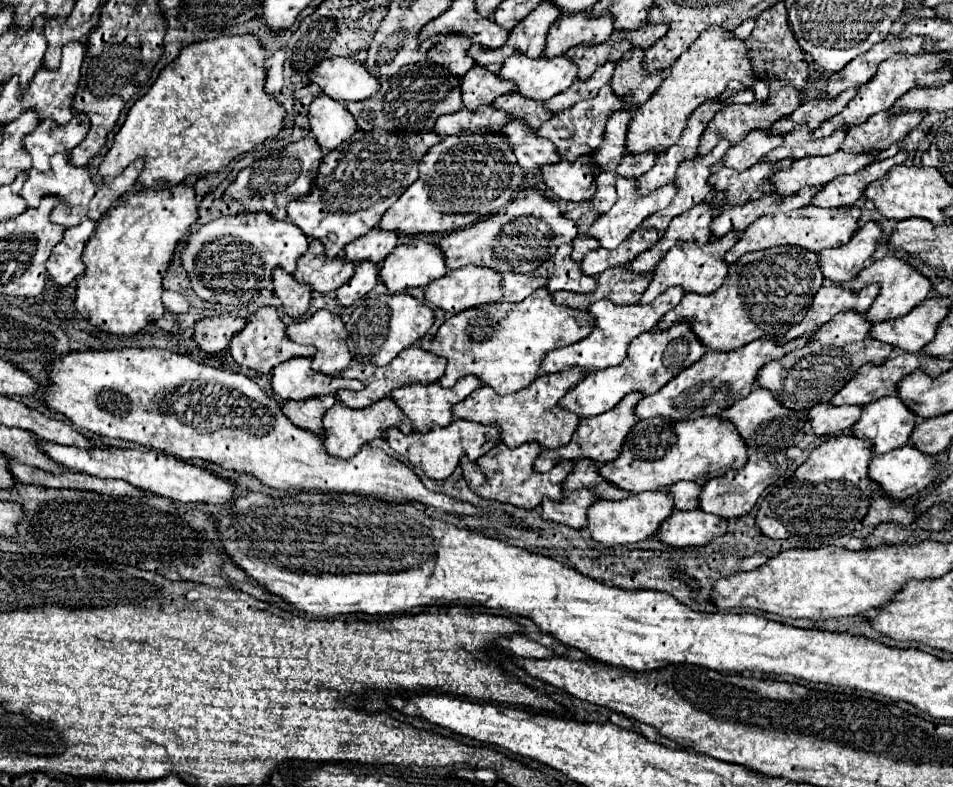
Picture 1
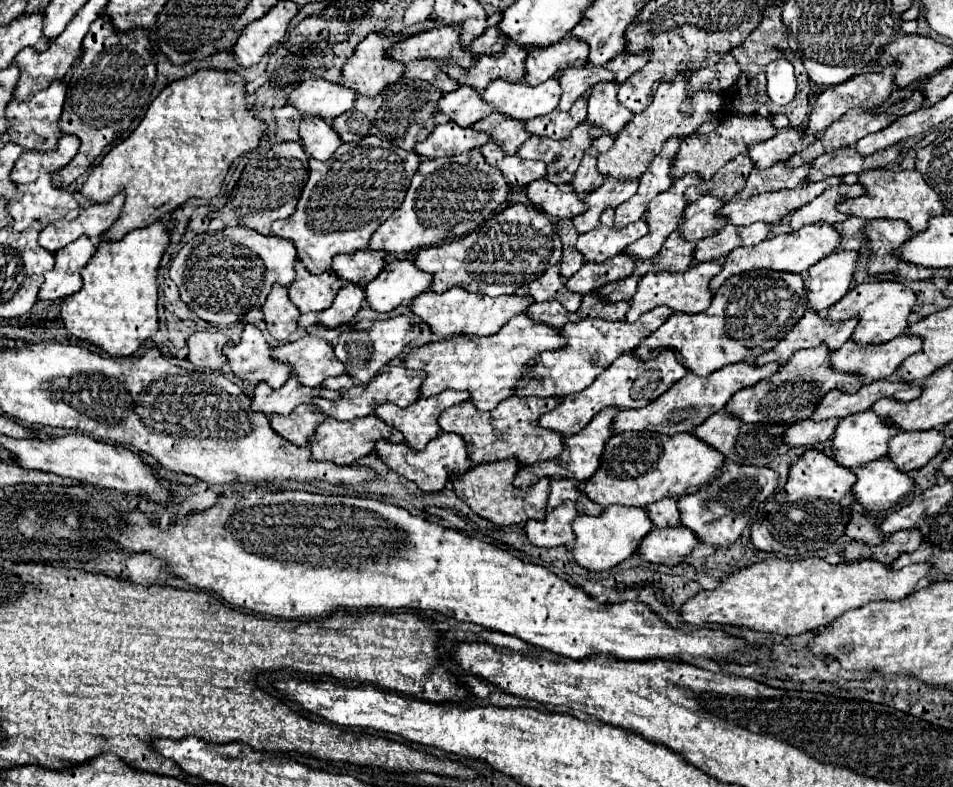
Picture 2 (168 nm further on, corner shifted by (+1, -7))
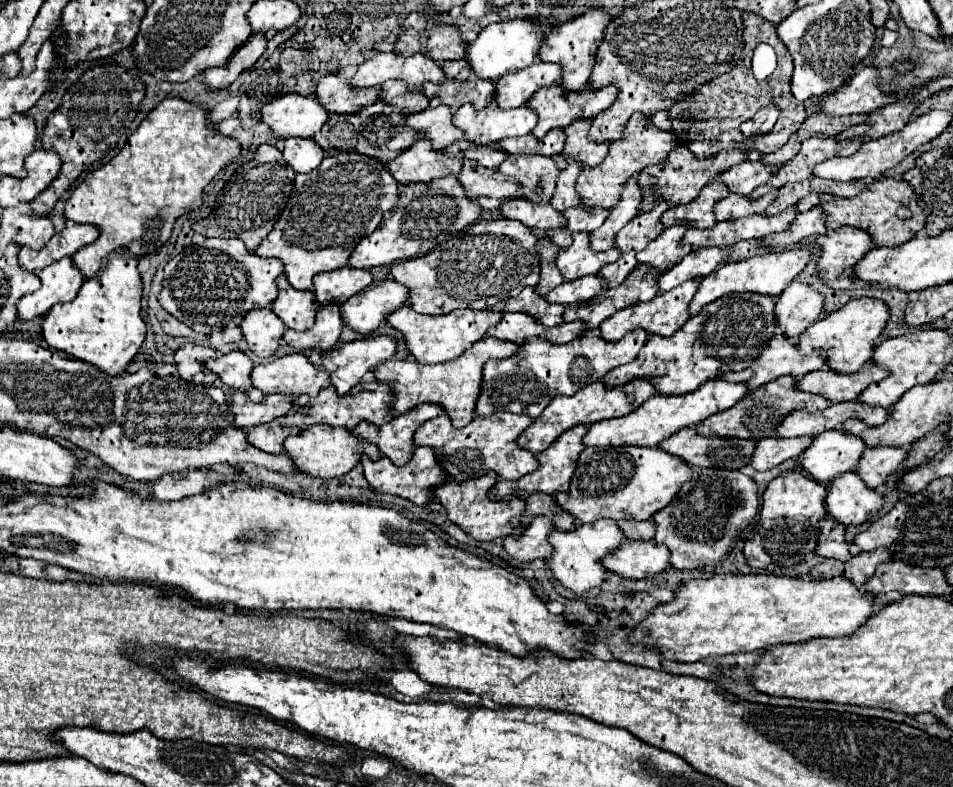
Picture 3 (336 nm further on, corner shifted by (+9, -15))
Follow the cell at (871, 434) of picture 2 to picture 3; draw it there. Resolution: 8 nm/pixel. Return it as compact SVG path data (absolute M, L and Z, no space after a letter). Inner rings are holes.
M826 431L826 433L816 435L814 441L810 443L810 447L800 453L798 469L816 483L830 483L836 475L846 473L846 471L854 471L864 449L866 449L866 445L856 435L846 435L842 431Z

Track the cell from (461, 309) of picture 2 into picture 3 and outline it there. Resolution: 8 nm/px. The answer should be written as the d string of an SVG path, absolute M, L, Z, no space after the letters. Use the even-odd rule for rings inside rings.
M408 305L400 307L398 311L394 311L392 315L388 315L386 323L394 329L398 329L406 341L408 353L414 355L414 359L418 363L446 363L456 359L466 347L470 347L470 343L476 343L478 339L482 339L486 335L486 331L490 327L494 327L498 321L502 319L502 313L498 311L474 311L474 309L456 309L448 315L440 315L440 317L430 317L430 315L420 315L416 311L412 311Z

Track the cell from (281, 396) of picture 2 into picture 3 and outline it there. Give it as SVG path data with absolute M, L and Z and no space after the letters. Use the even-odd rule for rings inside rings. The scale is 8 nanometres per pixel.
M234 391L230 409L234 413L232 425L240 429L270 423L290 411L298 411L298 407L292 403L292 397L288 395L266 395L262 403L252 403L242 391Z

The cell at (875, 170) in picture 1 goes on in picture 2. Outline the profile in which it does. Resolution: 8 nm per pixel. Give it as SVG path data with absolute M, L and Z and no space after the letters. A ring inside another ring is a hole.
M840 183L838 187L826 189L820 197L812 199L802 209L798 209L798 211L792 213L792 221L790 221L792 229L800 229L802 225L816 223L820 219L828 221L832 225L840 223L840 221L846 221L848 215L838 211L838 203L844 201L844 199L850 199L850 197L860 197L864 193L866 193L866 187L860 185L860 183L854 183L854 185Z

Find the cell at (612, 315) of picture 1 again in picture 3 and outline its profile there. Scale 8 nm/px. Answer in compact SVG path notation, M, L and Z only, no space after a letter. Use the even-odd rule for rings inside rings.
M636 329L616 343L598 339L598 335L582 335L566 345L544 343L542 339L526 339L518 353L508 359L490 359L482 371L482 387L476 401L476 415L492 415L496 411L524 413L538 417L556 395L574 395L578 387L600 381L610 369L632 363L646 343L646 333Z

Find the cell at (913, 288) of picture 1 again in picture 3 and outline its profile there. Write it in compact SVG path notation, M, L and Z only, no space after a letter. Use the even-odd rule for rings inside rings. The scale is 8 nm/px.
M868 297L854 299L842 309L830 313L828 317L808 327L808 331L804 331L798 337L796 347L802 355L810 355L812 351L818 351L822 359L828 363L828 369L836 373L844 373L844 375L856 373L862 369L864 363L870 361L874 351L874 341L880 337L886 321L888 321L888 307L882 301Z

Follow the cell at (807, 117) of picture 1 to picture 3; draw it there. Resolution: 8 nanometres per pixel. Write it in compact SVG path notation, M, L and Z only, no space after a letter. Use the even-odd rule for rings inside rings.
M744 161L728 171L724 171L722 175L718 175L718 181L724 183L728 187L730 193L738 193L738 195L748 195L752 193L758 185L764 185L770 181L770 177L774 175L778 167L764 167L760 161Z

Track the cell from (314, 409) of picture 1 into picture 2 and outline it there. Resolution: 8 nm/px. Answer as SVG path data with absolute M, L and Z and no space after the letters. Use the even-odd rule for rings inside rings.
M304 403L292 411L292 415L270 415L272 427L284 439L296 445L308 445L316 427L326 419L326 415L312 403Z

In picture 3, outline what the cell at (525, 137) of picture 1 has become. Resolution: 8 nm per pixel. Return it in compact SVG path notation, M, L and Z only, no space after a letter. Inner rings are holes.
M464 161L458 181L466 191L466 197L476 201L482 209L494 209L508 199L522 197L520 187L516 187L516 183L512 183L508 177L498 175L498 171L476 167L476 163Z

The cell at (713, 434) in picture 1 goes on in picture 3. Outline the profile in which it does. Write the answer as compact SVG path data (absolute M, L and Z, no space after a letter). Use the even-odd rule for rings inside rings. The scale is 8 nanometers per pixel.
M586 447L576 463L568 493L556 493L556 503L574 517L576 525L594 523L598 519L634 519L648 521L656 511L666 507L676 491L688 481L692 469L674 455L658 447Z

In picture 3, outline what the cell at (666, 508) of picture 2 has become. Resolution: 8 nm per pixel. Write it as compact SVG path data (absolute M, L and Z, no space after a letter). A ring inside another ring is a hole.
M618 521L618 527L622 529L626 539L650 541L652 535L654 535L652 521Z

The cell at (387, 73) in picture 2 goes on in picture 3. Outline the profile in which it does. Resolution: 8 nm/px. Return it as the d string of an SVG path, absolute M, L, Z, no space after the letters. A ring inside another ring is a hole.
M326 75L316 81L316 99L328 113L340 113L340 115L352 115L360 111L366 105L376 103L376 95L380 93L374 87L358 89L348 87L348 83L342 83L336 75Z

